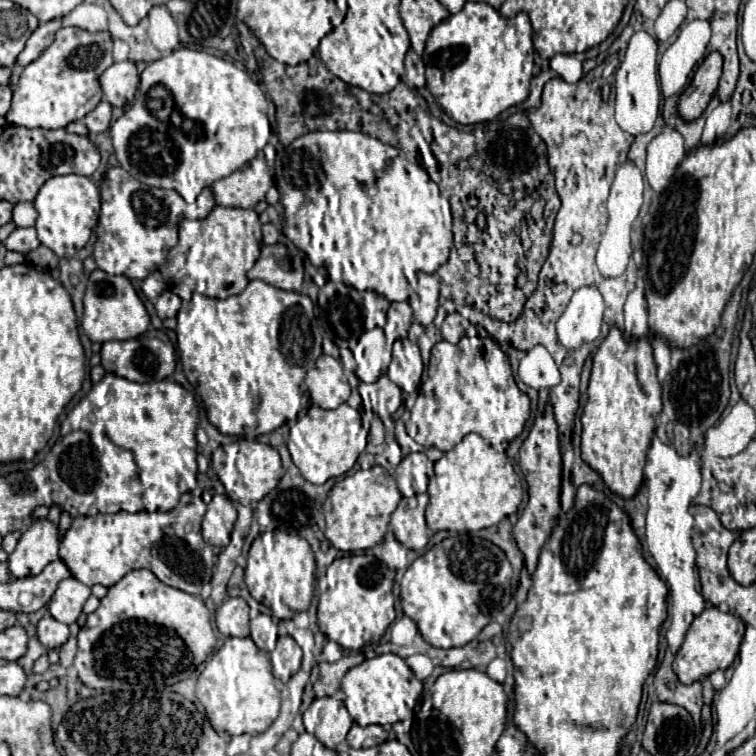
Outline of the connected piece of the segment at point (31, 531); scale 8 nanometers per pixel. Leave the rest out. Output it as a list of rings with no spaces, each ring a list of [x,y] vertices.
[[[48,519],[32,521],[8,559],[12,577],[38,575],[48,563],[58,561],[58,529]]]

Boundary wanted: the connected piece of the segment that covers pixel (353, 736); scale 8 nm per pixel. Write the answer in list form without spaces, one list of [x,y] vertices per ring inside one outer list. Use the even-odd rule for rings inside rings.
[[[358,723],[352,725],[346,741],[350,747],[360,749],[360,747],[376,747],[388,739],[388,733],[380,725],[368,725],[360,727]]]

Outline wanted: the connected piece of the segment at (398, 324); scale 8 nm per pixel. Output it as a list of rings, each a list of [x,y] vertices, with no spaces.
[[[392,303],[388,309],[388,323],[384,327],[388,343],[396,339],[408,337],[408,329],[412,325],[412,309],[408,303]]]

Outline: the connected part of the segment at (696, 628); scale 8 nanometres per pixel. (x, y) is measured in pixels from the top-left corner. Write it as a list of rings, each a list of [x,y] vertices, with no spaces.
[[[710,605],[706,607],[690,625],[686,637],[684,637],[684,643],[680,647],[680,651],[676,653],[676,659],[674,659],[674,671],[678,675],[678,679],[684,683],[684,685],[690,685],[698,679],[704,679],[708,677],[710,673],[722,669],[726,671],[734,659],[736,659],[736,651],[740,651],[740,643],[742,643],[742,637],[744,637],[744,629],[746,625],[732,613],[724,613],[720,611],[718,607]]]

